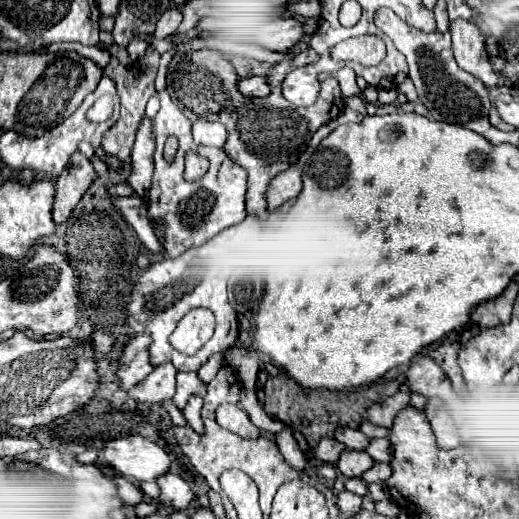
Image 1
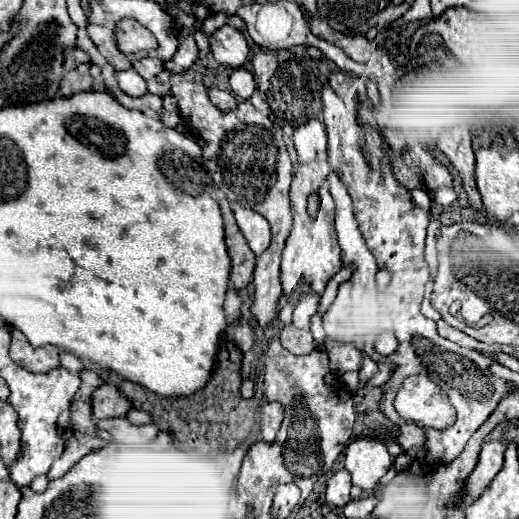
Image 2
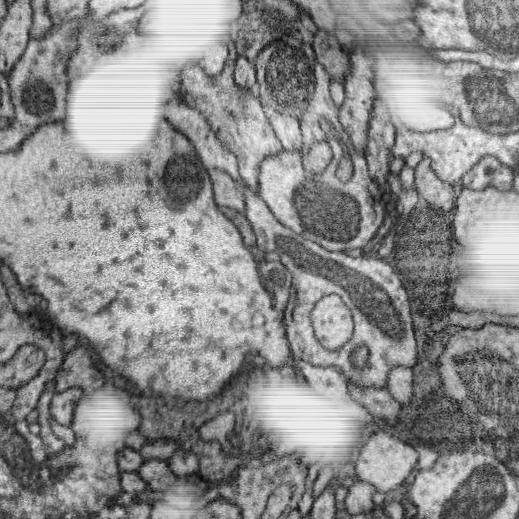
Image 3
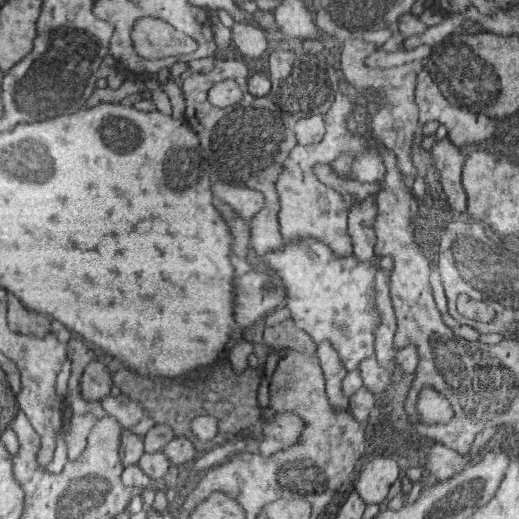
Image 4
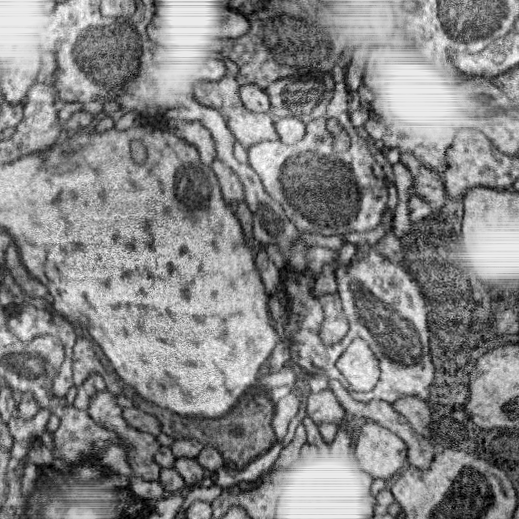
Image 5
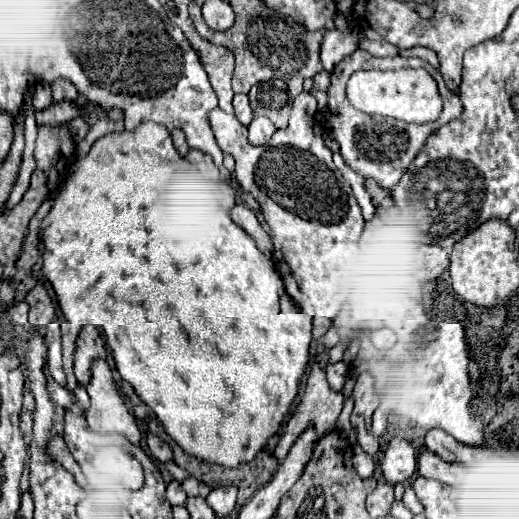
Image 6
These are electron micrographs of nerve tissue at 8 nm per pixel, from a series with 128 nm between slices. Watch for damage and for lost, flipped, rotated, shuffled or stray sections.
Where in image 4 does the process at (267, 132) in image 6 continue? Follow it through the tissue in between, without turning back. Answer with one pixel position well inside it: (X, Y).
(308, 130)

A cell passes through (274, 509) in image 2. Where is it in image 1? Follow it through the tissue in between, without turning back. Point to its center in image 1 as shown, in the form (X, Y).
(243, 494)

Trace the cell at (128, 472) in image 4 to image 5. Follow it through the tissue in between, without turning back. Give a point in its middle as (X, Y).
(172, 482)

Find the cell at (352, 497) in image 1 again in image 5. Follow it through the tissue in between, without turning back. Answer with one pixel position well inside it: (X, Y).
(199, 513)

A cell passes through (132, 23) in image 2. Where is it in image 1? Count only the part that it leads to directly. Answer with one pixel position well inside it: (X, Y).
(370, 51)

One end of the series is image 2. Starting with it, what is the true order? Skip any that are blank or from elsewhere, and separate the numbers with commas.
2, 4, 1, 3, 5, 6

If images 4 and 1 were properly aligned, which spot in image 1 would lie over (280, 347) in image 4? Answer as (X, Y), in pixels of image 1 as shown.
(244, 346)

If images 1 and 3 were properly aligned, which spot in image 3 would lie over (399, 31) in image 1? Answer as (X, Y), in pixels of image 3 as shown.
(101, 5)

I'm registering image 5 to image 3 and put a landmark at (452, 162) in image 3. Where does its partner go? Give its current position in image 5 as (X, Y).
(447, 151)

